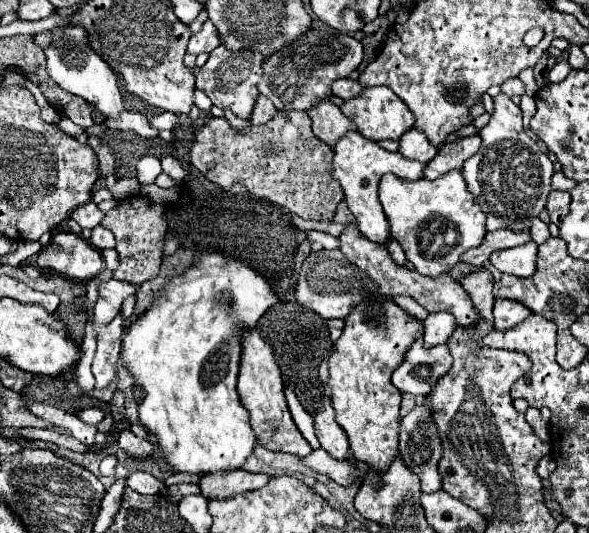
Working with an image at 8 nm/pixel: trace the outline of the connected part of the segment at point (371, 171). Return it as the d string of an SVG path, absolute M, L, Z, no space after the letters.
M347 133L345 137L341 137L341 141L337 141L335 149L333 149L335 157L333 157L333 177L341 183L343 191L345 191L345 199L347 205L351 209L351 213L357 219L357 227L359 231L375 243L387 245L391 243L391 233L389 233L389 221L381 209L381 201L379 201L379 181L385 173L393 173L401 179L407 181L417 181L423 177L425 171L425 163L419 161L409 161L405 157L401 157L399 153L389 153L385 149L381 149L375 141L365 139L361 133Z

